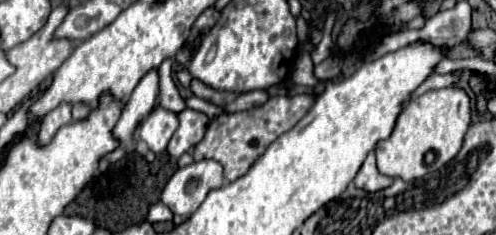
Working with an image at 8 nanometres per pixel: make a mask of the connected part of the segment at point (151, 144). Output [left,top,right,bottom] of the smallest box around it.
[139,107,179,153]

